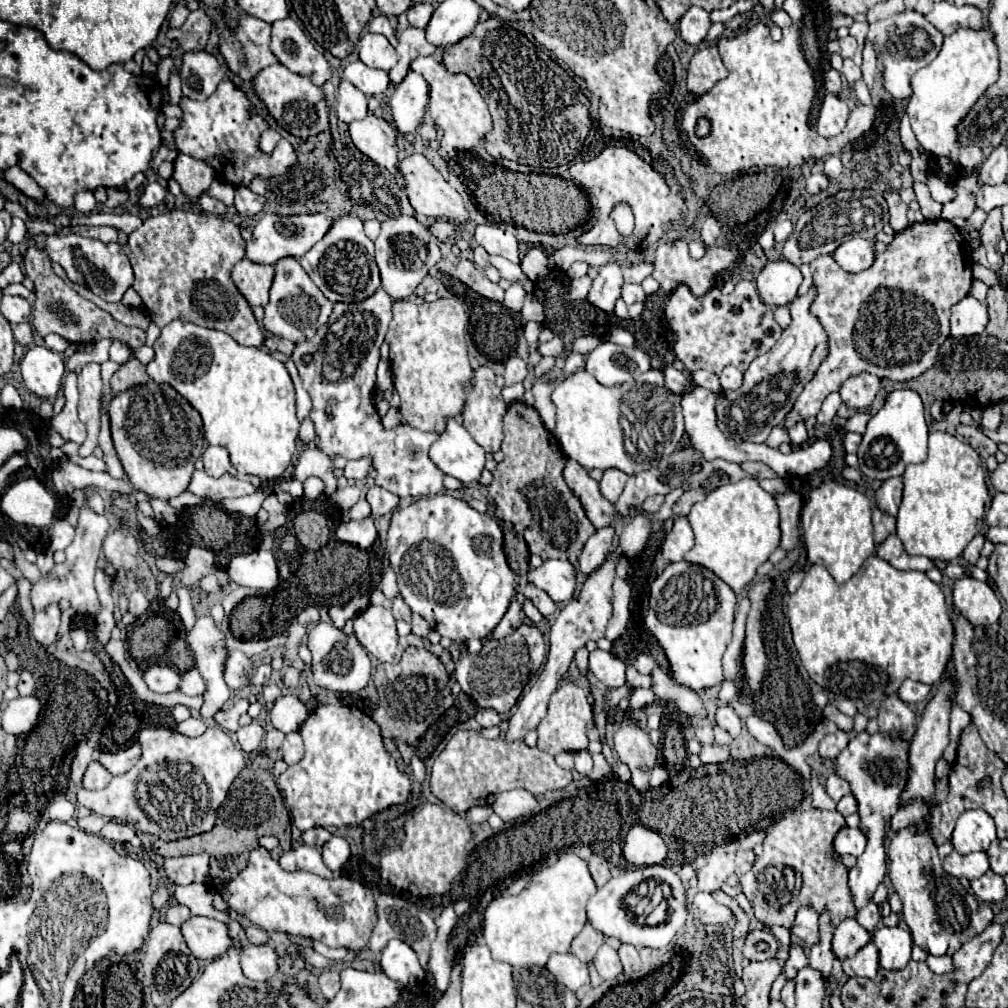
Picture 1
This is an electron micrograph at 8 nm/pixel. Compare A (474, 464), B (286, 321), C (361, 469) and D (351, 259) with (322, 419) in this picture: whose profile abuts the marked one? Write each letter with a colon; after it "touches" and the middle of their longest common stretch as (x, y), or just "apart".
A: touches (431, 459)
B: touches (318, 328)
C: touches (362, 458)
D: touches (361, 301)

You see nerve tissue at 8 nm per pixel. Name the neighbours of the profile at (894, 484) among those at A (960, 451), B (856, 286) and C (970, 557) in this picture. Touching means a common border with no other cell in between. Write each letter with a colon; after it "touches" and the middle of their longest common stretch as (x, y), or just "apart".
A: touches (902, 496)
B: apart
C: apart

